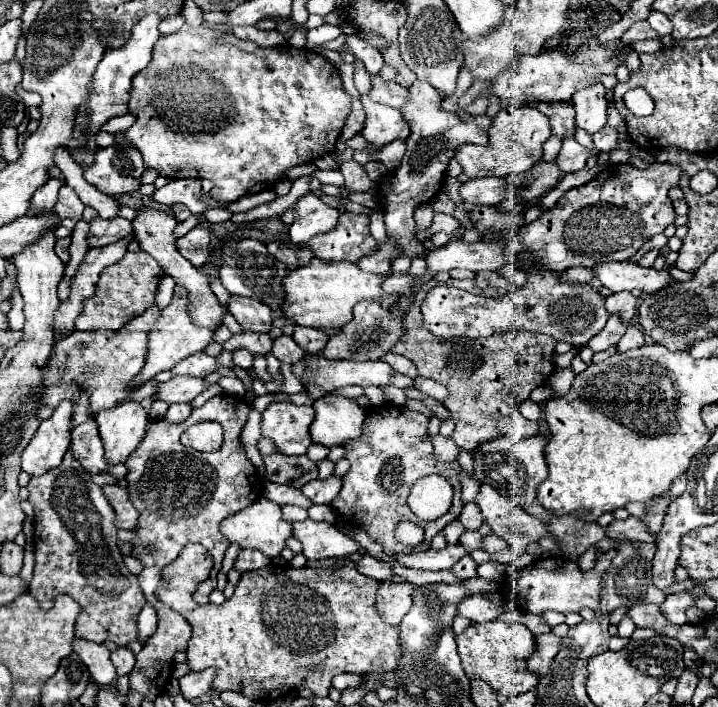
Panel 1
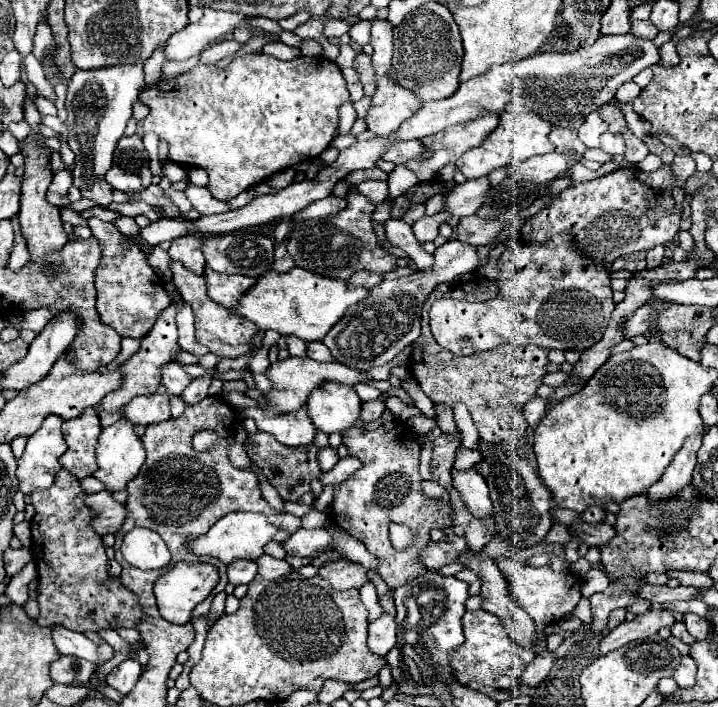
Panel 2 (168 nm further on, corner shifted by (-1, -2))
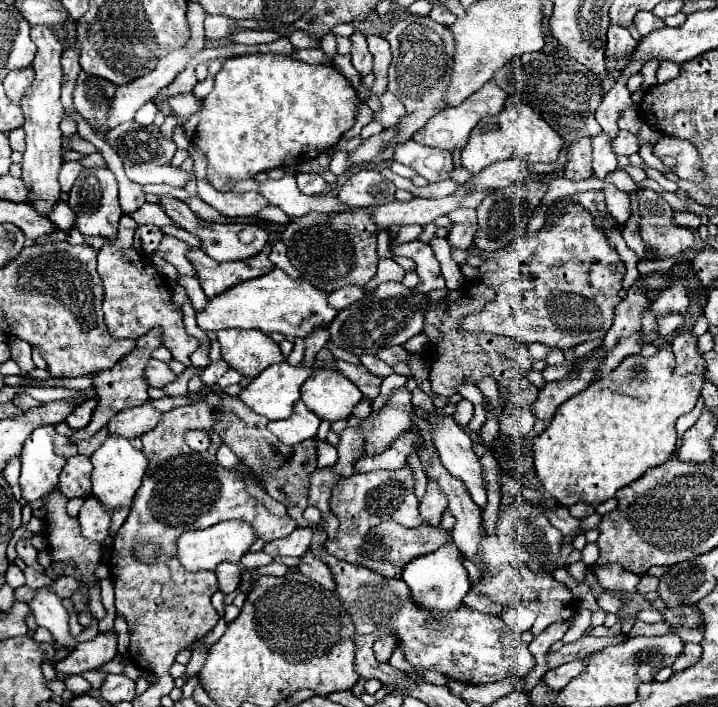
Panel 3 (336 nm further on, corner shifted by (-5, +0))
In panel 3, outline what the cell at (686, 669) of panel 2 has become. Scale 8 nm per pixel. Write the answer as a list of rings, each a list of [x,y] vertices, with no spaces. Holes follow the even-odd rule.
[[[685,644],[683,654],[679,654],[677,662],[671,666],[673,672],[683,672],[683,670],[695,666],[695,662],[699,660],[699,654],[701,654],[701,646],[699,644]]]

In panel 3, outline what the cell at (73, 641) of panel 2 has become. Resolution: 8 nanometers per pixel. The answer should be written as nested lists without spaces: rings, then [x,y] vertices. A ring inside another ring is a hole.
[[[43,588],[29,602],[29,608],[31,608],[37,624],[45,626],[53,634],[55,642],[59,642],[61,646],[71,648],[71,650],[75,646],[79,646],[77,636],[73,636],[69,632],[69,612],[61,604],[61,598],[57,598],[53,592]]]

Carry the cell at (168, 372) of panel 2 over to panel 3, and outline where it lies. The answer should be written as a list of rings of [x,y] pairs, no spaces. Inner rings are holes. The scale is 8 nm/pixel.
[[[151,360],[147,364],[147,374],[145,374],[145,380],[151,384],[151,386],[157,386],[157,388],[163,388],[171,382],[177,380],[177,374],[161,360]]]

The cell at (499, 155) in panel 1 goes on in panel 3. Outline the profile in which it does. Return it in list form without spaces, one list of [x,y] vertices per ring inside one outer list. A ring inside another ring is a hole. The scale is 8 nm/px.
[[[507,102],[503,112],[483,118],[479,126],[471,130],[469,142],[461,152],[463,166],[477,174],[493,162],[515,158],[523,162],[555,162],[563,148],[563,138],[527,104],[523,102]]]

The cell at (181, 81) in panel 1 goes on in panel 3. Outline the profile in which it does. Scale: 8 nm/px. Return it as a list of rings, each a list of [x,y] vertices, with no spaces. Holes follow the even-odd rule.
[[[253,54],[235,56],[223,62],[223,68],[215,76],[213,92],[201,100],[201,110],[181,120],[179,114],[171,114],[191,144],[207,156],[207,180],[219,192],[229,192],[237,180],[253,178],[257,172],[273,168],[295,168],[303,162],[317,158],[327,148],[333,148],[341,136],[355,124],[357,96],[349,80],[333,64],[305,64],[283,54]]]

